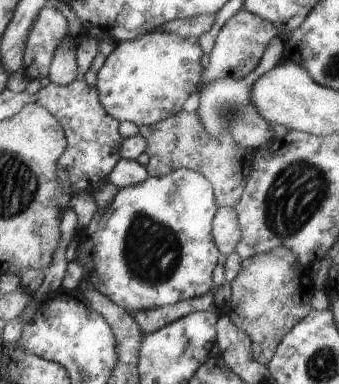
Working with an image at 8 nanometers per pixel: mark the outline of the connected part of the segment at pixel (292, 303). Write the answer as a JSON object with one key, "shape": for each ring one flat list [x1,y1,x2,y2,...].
{"shape":[[277,247,269,252,242,260,241,266,239,274,230,283,232,294,224,310,233,324,250,337,253,358,266,365,273,358,277,345,283,336,287,335,297,323,310,314,312,309,310,302,316,290,313,288,312,278,309,278,309,274,305,272,307,268,287,247]]}

